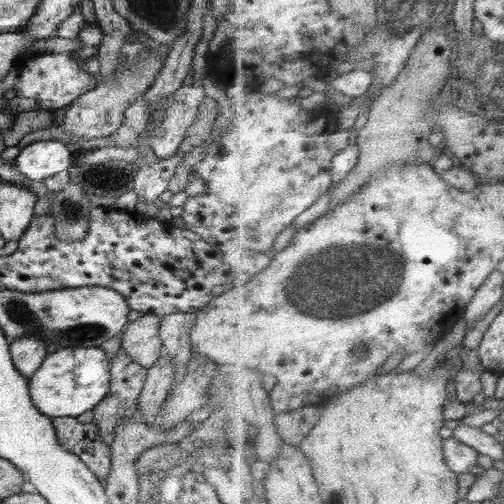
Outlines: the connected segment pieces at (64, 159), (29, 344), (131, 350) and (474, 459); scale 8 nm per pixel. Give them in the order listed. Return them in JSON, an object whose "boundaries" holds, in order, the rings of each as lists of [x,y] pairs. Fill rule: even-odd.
{"boundaries":[[[[46,139],[25,146],[14,161],[26,178],[38,182],[72,166],[74,153],[75,149],[68,144]]],[[[36,335],[15,339],[9,344],[9,351],[16,370],[19,370],[22,376],[30,379],[46,358],[47,346],[48,343]]],[[[145,313],[131,322],[122,336],[121,348],[134,362],[147,369],[164,354],[159,326],[160,316]]],[[[456,437],[445,438],[445,454],[448,464],[459,474],[465,473],[469,478],[480,478],[486,474],[486,468],[480,465],[480,451]]]]}

